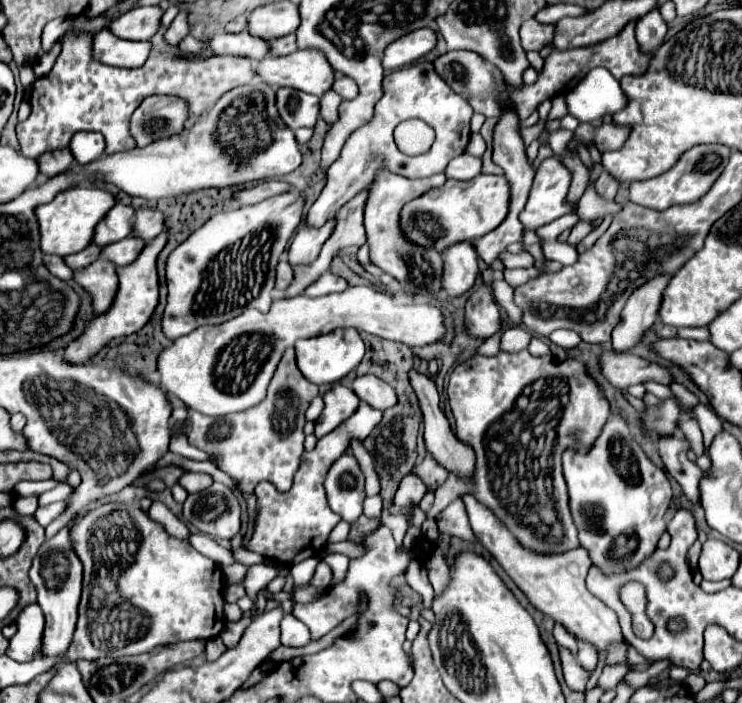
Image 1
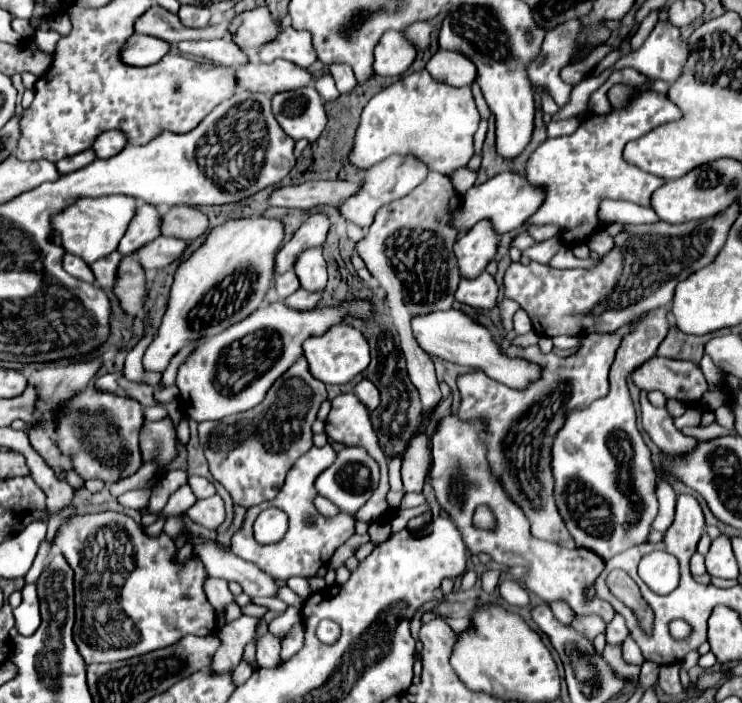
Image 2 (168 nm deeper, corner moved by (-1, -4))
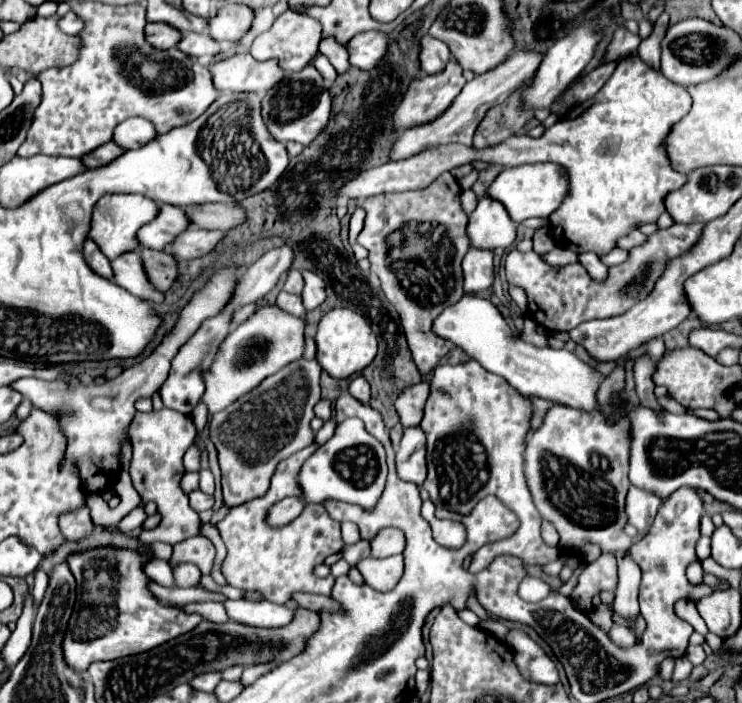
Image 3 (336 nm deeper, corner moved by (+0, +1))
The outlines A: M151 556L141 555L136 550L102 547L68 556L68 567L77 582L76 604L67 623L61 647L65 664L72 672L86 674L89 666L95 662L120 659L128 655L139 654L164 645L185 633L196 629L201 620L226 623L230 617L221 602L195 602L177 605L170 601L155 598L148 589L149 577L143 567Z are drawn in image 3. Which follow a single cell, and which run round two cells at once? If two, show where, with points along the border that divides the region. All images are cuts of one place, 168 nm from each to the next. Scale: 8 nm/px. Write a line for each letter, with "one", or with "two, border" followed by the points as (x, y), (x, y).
A: two, border (157, 599), (162, 605), (177, 607), (187, 613), (196, 613), (203, 619)

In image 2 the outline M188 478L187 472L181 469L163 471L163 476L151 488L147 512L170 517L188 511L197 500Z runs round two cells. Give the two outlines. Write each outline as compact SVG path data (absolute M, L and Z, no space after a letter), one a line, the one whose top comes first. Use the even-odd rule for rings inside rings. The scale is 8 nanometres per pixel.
M184 470L163 471L163 476L151 488L151 498L147 507L148 513L160 514L166 506L170 495L188 483L188 475Z
M184 484L184 486L178 488L176 492L170 495L170 499L164 509L162 509L160 516L170 517L185 513L188 511L190 506L196 503L196 496L194 492L190 489L189 484Z

